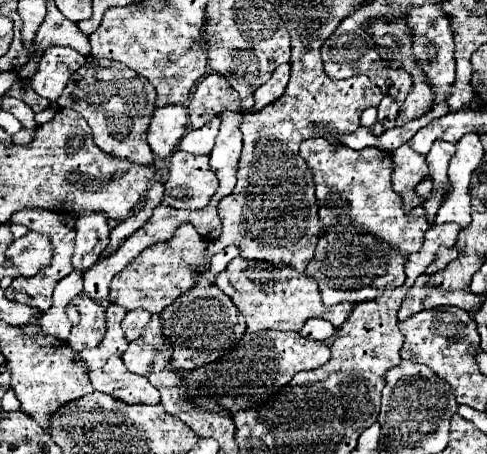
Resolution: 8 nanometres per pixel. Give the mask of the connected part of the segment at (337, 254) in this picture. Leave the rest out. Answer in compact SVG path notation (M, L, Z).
M330 230L330 234L320 236L314 258L306 268L306 274L318 280L318 290L326 306L338 302L366 302L374 300L386 290L392 290L404 282L404 262L394 250L378 246L374 238L364 234L354 234L354 230Z

